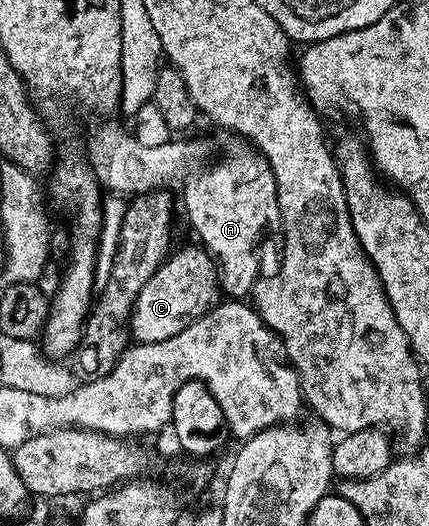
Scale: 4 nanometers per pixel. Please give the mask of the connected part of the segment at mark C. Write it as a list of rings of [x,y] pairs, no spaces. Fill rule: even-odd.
[[[199,245],[184,247],[169,254],[154,277],[142,285],[142,293],[132,306],[130,335],[137,344],[166,341],[174,333],[182,333],[198,317],[211,311],[221,298],[220,277],[216,274],[216,261]]]

